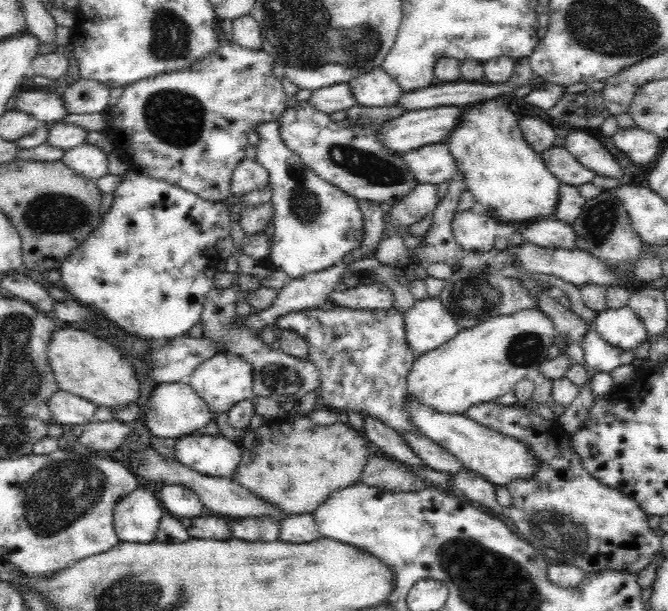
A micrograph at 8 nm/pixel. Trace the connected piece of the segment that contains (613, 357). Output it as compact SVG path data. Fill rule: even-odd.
M594 324L584 332L580 340L586 366L598 372L612 372L614 368L635 360L634 351L622 351L609 345L604 340Z

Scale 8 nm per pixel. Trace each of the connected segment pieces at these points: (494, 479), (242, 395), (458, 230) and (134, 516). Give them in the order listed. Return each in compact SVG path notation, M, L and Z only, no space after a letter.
M407 395L404 398L406 398L407 412L411 416L411 424L420 434L442 446L462 463L462 466L480 474L492 485L503 486L511 481L528 480L535 476L535 471L539 468L539 460L535 458L531 448L524 447L519 440L481 426L462 413L438 413L425 405L421 405L421 402L413 400L413 397Z
M213 355L201 362L188 377L188 383L200 398L207 402L208 409L215 417L228 413L237 402L252 399L252 367L248 361L236 355Z
M478 208L456 212L451 222L456 242L473 253L487 253L493 249L498 220Z
M138 487L112 510L112 524L121 542L147 544L152 542L160 519L166 514L157 494Z

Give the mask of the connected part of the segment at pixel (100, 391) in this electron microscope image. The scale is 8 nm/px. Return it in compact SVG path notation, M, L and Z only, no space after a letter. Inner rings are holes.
M77 326L57 329L47 346L47 361L60 390L88 399L96 407L118 409L140 396L140 382L122 353L100 337Z

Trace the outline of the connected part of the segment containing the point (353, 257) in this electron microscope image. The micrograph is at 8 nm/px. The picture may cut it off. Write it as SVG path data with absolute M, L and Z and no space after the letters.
M357 198L356 202L363 215L363 241L360 242L358 248L352 249L350 253L344 255L342 260L344 264L360 260L362 256L373 256L374 250L378 248L378 244L384 236L384 230L386 230L385 214L378 202L360 201Z

